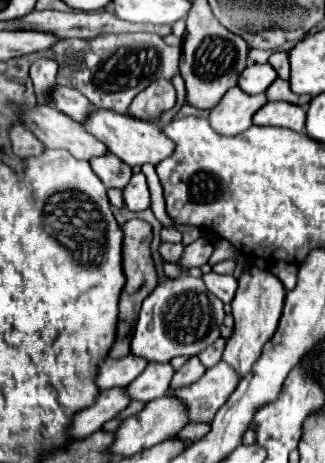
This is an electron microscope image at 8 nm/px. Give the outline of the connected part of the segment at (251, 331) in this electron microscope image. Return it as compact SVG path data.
M249 262L239 278L239 288L231 302L235 332L227 340L227 348L223 352L223 360L229 366L233 366L239 372L239 376L245 376L251 370L255 360L261 356L265 342L275 334L283 310L283 300L285 300L285 286L281 284L281 280L267 268L259 268L257 264Z

